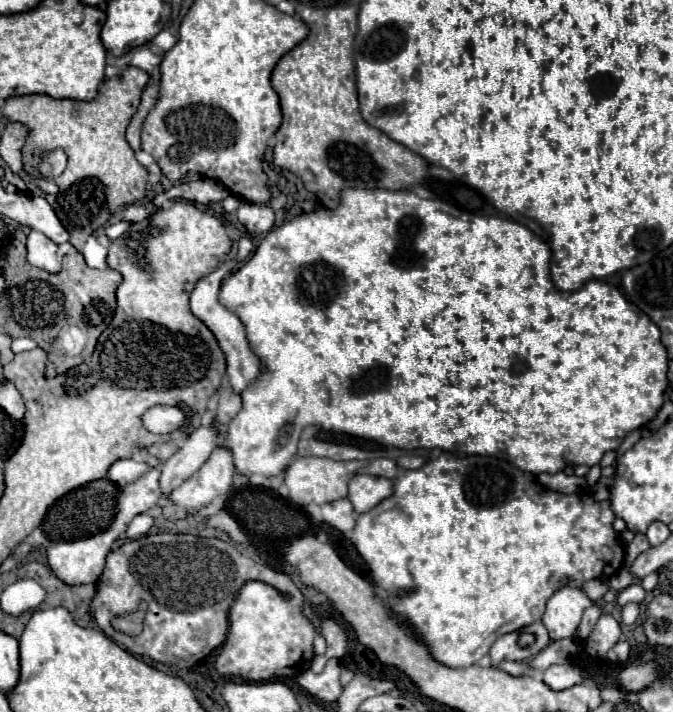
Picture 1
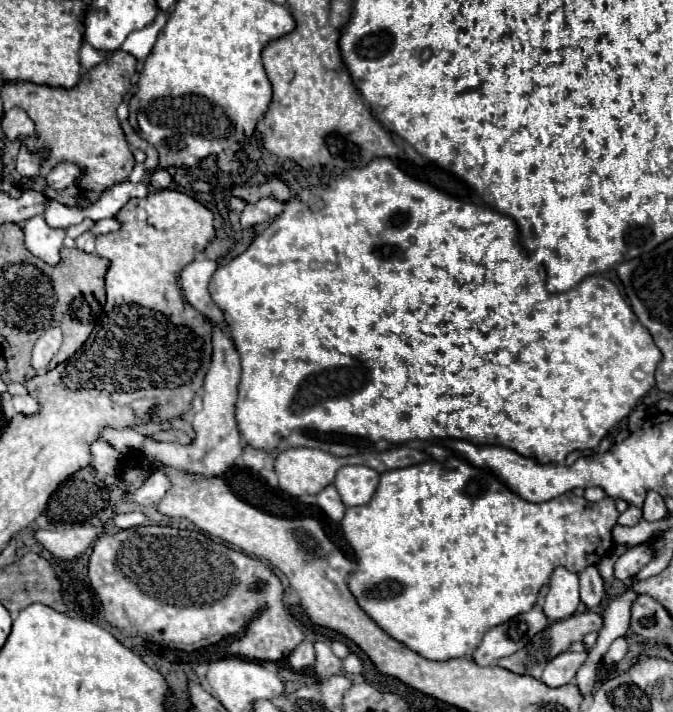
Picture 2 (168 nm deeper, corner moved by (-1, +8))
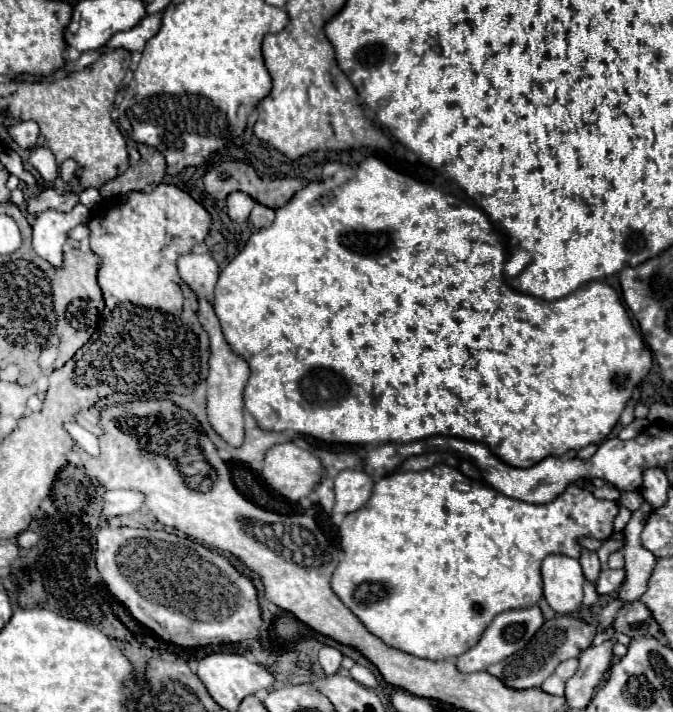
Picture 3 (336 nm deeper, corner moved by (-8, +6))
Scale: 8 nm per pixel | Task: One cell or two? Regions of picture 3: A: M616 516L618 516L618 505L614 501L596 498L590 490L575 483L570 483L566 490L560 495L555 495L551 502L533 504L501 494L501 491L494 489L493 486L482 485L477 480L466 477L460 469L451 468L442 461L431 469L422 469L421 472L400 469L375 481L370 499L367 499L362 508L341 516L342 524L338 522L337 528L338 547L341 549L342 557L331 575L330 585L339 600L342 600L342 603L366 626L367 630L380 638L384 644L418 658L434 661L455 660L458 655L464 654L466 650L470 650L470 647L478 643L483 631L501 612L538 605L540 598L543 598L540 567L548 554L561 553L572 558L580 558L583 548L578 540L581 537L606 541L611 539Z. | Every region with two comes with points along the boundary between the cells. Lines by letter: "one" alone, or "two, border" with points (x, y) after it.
A: one

